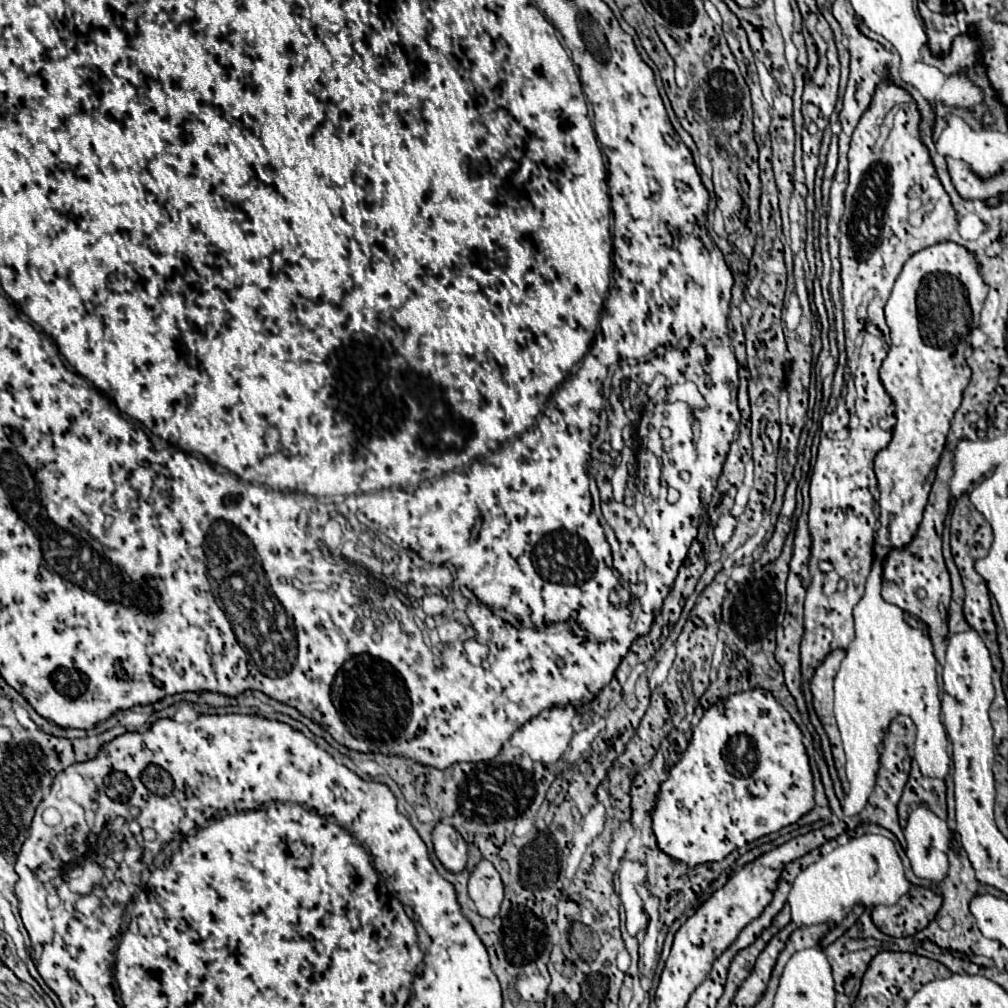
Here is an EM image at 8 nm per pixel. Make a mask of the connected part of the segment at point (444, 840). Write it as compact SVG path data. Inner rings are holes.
M439 821L433 829L433 845L439 861L453 873L465 869L467 863L467 843L449 823Z

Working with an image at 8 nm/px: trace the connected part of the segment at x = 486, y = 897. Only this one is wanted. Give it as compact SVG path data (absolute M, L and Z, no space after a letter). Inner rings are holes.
M481 859L469 877L469 897L473 899L477 913L483 917L495 917L503 903L503 881L499 871L487 859Z

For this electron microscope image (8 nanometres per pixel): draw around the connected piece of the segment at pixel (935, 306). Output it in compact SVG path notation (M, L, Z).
M939 243L939 245L927 247L927 249L919 251L919 253L915 253L915 255L903 265L903 271L901 271L901 275L897 277L895 287L893 287L893 293L891 293L887 305L885 305L885 319L887 319L887 325L889 325L889 329L891 329L891 349L889 349L889 353L887 353L887 357L885 357L883 365L881 365L881 369L879 369L879 377L881 377L881 381L883 381L885 389L887 389L887 393L891 395L891 399L893 399L893 403L895 403L895 407L897 407L897 409L895 409L897 423L895 423L895 427L893 427L893 439L891 439L891 443L889 443L885 449L881 449L881 451L877 453L877 457L875 457L875 475L877 475L877 481L879 481L879 493L881 493L881 495L879 495L879 523L881 523L881 527L877 529L877 543L883 545L883 547L887 547L887 549L903 549L903 547L907 547L907 543L911 543L911 539L915 537L915 531L919 529L919 523L921 523L921 519L923 519L923 509L925 509L925 505L927 505L927 497L929 497L929 491L931 491L931 485L933 485L933 479L935 479L935 467L937 467L939 457L941 457L943 447L945 447L945 437L947 437L947 433L949 433L949 423L951 423L951 419L953 419L953 413L959 409L959 405L961 405L961 393L963 393L963 389L967 387L967 383L969 383L969 379L971 379L971 369L969 369L969 365L965 363L963 353L965 353L965 347L967 347L967 335L971 333L971 319L975 319L975 315L981 313L981 307L983 307L983 303L985 303L985 297L987 297L987 285L983 283L983 279L981 279L981 275L979 275L979 265L975 263L973 255L971 255L967 249L963 249L961 245L955 245L955 243Z

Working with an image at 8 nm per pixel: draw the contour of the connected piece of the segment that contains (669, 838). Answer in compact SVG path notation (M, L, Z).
M767 689L735 693L709 707L699 725L693 727L681 759L659 787L657 805L651 811L657 849L669 859L695 869L709 861L721 861L733 849L799 821L815 805L813 777L801 739L801 731L791 715Z

